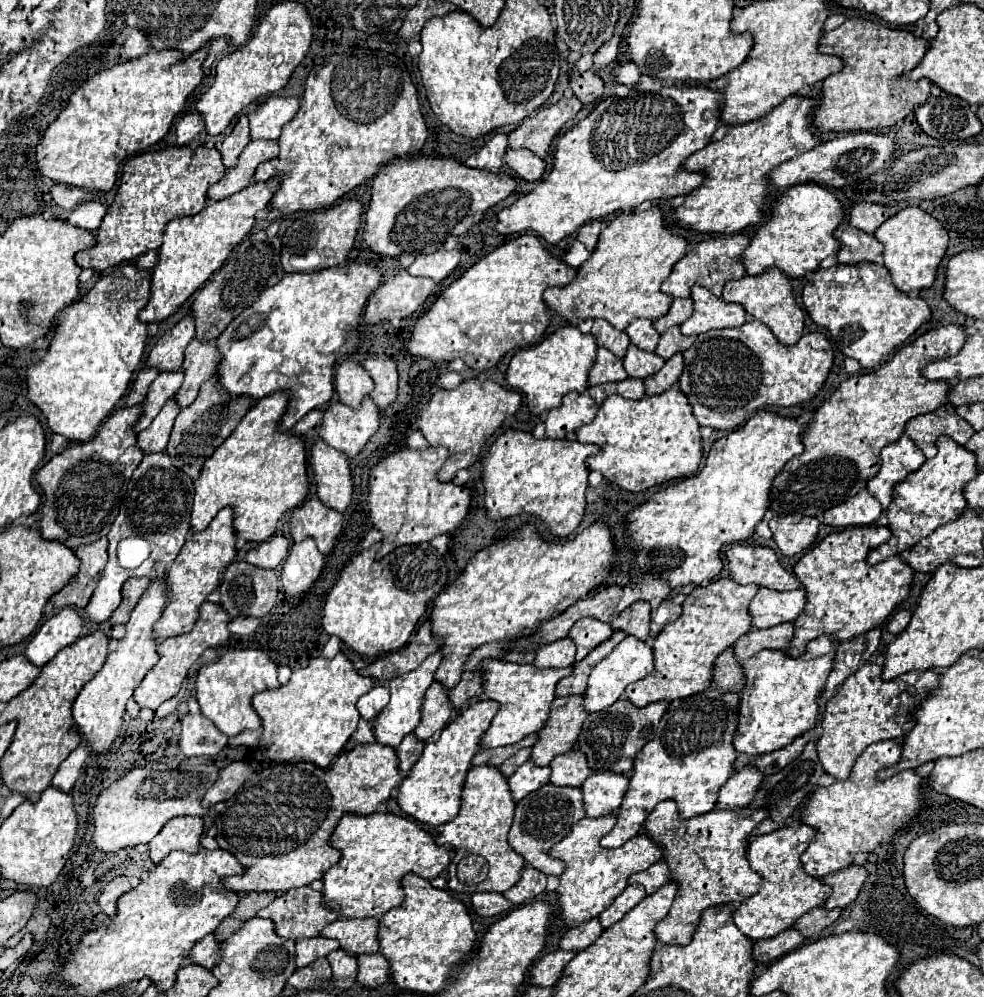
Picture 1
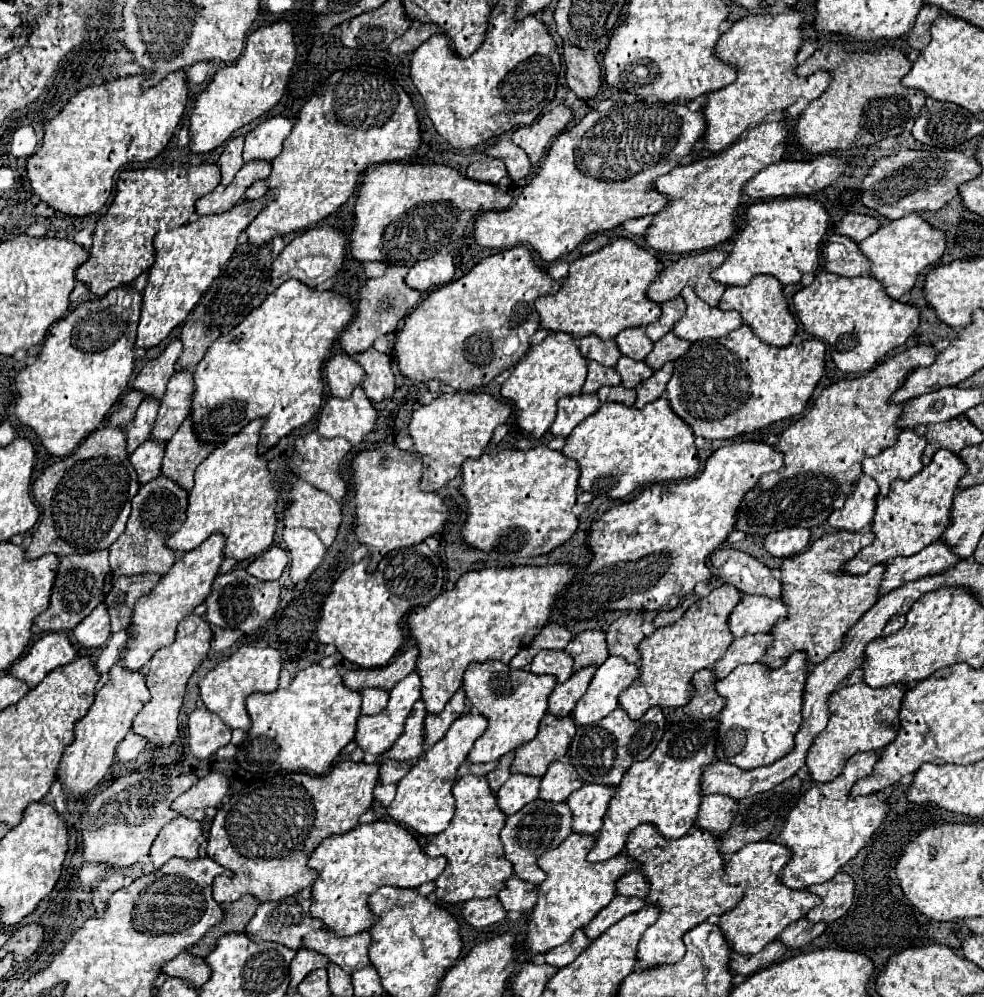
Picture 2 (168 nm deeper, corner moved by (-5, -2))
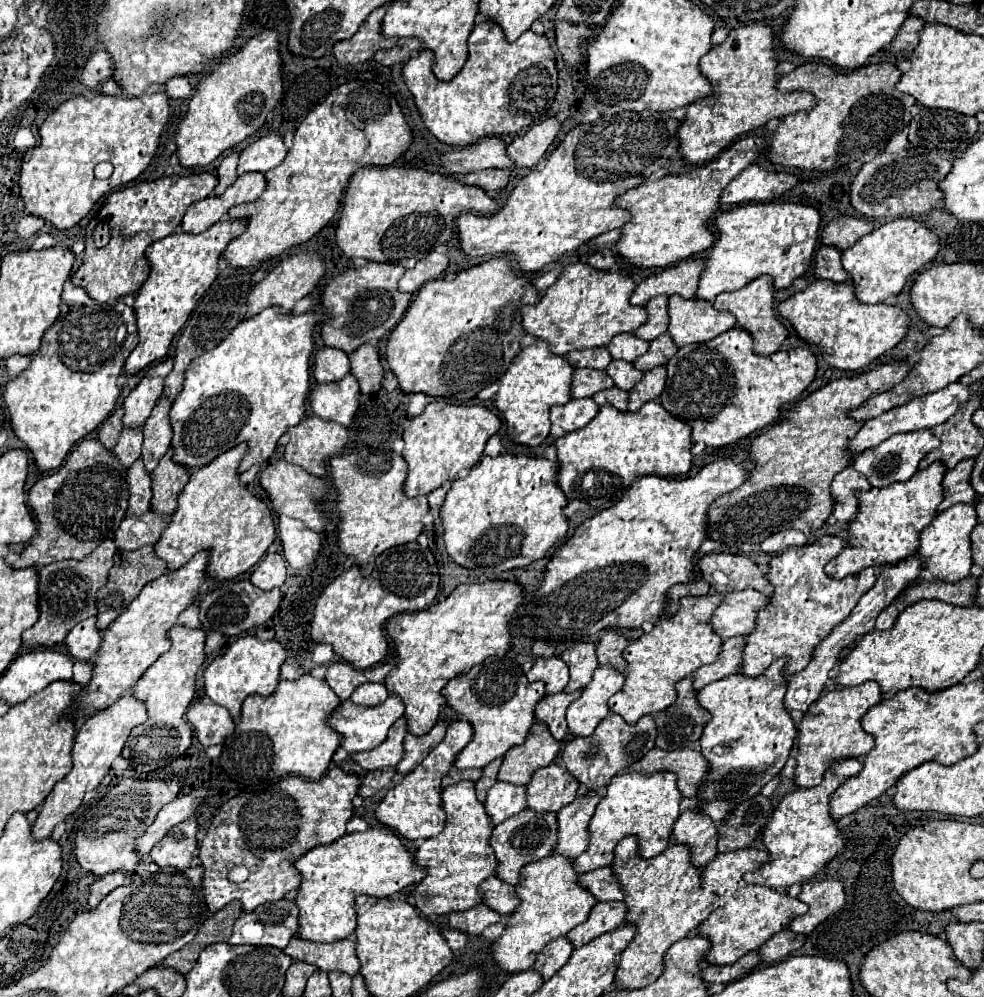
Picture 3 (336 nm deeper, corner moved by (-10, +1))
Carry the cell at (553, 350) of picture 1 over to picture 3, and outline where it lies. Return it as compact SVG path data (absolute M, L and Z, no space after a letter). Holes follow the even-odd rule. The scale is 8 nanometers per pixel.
M536 341L534 345L520 351L520 355L514 359L514 363L508 367L508 371L502 375L502 379L500 379L502 385L496 393L496 407L502 411L502 417L506 421L506 429L508 429L508 435L512 437L512 441L516 441L520 445L536 447L548 437L548 433L550 433L548 411L552 405L562 405L572 399L570 391L572 391L572 373L574 371L576 369L574 369L574 365L568 365L568 359L550 351L548 341Z

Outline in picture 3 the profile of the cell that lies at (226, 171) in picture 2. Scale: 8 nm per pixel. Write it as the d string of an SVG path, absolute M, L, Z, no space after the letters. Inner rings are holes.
M232 151L230 155L226 155L224 157L224 161L220 163L220 167L218 167L218 185L216 185L216 189L214 189L214 193L216 195L220 195L220 193L224 193L236 179L238 179L238 173L236 173L236 167L238 167L238 157L240 157L240 153L238 151Z

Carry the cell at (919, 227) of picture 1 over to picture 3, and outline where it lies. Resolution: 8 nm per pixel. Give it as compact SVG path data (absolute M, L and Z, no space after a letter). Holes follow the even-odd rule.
M898 217L864 235L860 241L856 241L856 245L846 249L842 255L842 265L854 279L858 301L884 303L888 297L898 295L908 277L930 263L938 251L940 239L934 231L924 227L920 221Z

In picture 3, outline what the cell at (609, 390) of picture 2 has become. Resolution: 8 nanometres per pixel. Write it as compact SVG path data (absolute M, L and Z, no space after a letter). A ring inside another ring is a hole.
M612 387L612 389L604 389L600 393L596 393L592 397L598 405L604 405L604 403L610 403L614 405L618 411L626 411L628 409L628 393L618 389L618 387Z

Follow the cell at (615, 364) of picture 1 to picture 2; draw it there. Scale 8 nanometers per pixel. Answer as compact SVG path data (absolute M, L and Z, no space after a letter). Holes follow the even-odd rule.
M589 362L587 366L587 380L583 386L583 394L595 394L601 386L619 386L619 374L613 368L603 368L601 364Z

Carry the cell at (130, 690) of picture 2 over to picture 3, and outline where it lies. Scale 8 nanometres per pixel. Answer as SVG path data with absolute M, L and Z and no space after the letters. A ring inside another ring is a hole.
M132 693L120 697L108 709L102 709L100 713L96 713L96 715L86 719L86 723L78 729L76 743L74 743L74 749L72 749L72 759L74 759L72 771L54 785L54 789L48 793L48 797L44 801L44 807L42 807L40 815L38 815L38 819L34 821L32 835L36 839L50 837L54 827L60 821L64 821L70 813L74 813L78 809L78 805L82 803L84 795L100 785L102 777L108 773L108 769L114 763L114 759L122 753L122 747L124 747L124 743L128 739L130 729L134 729L136 725L144 723L146 719L148 719L148 709L144 709L144 703L136 701L136 697Z

